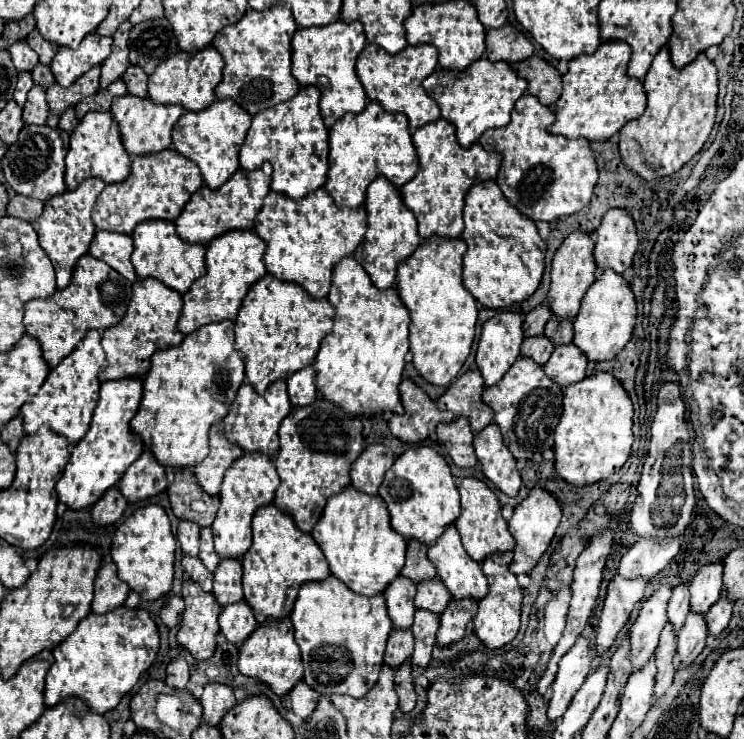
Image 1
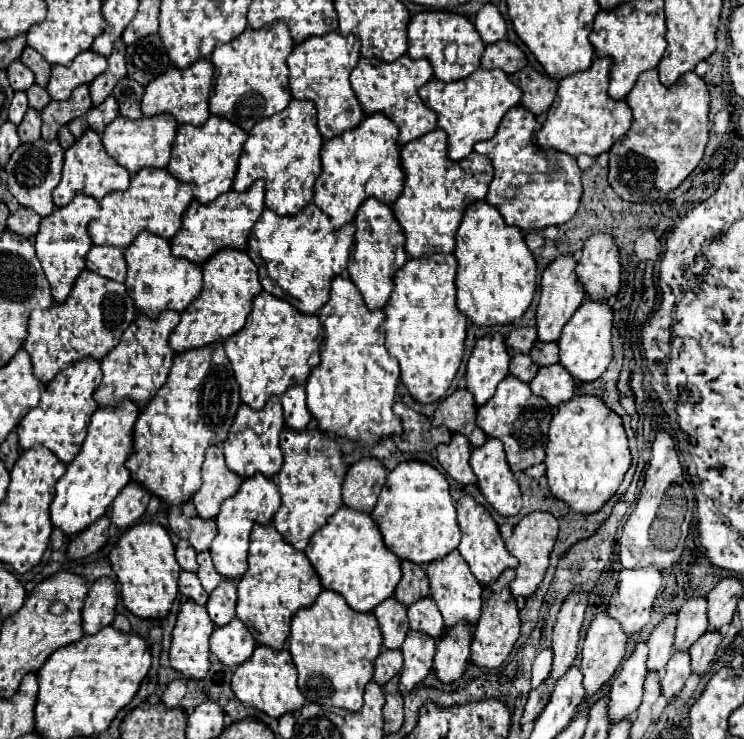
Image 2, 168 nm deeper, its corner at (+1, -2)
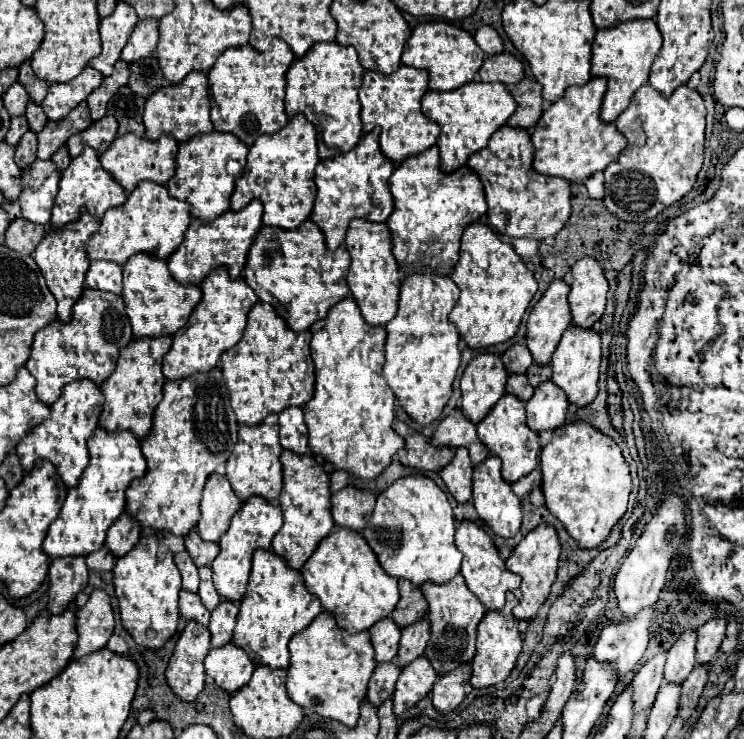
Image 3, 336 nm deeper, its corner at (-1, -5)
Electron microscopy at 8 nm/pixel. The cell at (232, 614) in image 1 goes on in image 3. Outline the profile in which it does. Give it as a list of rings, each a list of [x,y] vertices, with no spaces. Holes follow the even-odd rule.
[[[232,644],[222,646],[220,650],[210,650],[204,660],[204,668],[206,676],[228,694],[234,694],[246,686],[254,672],[254,664],[248,654],[244,654],[244,650],[236,650]]]

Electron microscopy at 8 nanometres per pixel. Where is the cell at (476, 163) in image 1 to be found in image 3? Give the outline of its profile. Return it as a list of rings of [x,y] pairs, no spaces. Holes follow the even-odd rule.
[[[432,146],[422,154],[406,158],[390,176],[394,212],[388,218],[392,254],[404,276],[440,274],[448,276],[458,262],[460,238],[468,224],[486,214],[486,198],[480,178],[468,168],[452,174],[440,170],[438,148]]]

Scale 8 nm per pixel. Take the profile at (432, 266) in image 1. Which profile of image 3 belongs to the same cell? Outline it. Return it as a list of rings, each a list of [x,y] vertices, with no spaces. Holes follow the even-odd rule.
[[[412,274],[402,282],[398,314],[386,324],[384,376],[402,410],[420,426],[440,418],[452,394],[452,382],[460,366],[458,334],[448,324],[448,314],[458,300],[458,286],[450,276]]]

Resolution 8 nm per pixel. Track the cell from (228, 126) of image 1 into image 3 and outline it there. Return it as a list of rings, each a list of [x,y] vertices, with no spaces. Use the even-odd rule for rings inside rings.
[[[200,134],[198,138],[192,138],[178,148],[178,158],[176,158],[176,174],[172,180],[168,180],[168,192],[176,200],[184,200],[190,204],[190,214],[202,222],[212,222],[220,214],[224,214],[230,206],[230,196],[234,192],[234,184],[238,176],[228,174],[226,162],[236,160],[240,162],[240,168],[246,166],[246,154],[248,148],[234,138],[232,134]]]

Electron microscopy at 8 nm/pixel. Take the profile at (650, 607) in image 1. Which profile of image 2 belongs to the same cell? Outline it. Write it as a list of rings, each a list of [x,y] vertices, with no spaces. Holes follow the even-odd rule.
[[[636,643],[632,655],[628,655],[610,685],[610,723],[616,719],[630,717],[638,711],[642,701],[642,685],[646,679],[646,661],[648,661],[648,643]]]

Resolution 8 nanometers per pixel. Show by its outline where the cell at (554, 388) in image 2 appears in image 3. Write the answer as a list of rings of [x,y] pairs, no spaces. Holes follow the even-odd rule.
[[[544,382],[544,386],[540,386],[526,402],[528,426],[538,434],[544,430],[556,430],[564,424],[566,410],[568,398],[564,398],[564,392],[556,384]]]

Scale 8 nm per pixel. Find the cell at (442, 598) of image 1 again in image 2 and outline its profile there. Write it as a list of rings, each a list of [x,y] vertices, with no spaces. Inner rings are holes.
[[[430,595],[418,599],[408,607],[408,621],[412,629],[422,631],[426,635],[440,637],[444,633],[444,619]]]

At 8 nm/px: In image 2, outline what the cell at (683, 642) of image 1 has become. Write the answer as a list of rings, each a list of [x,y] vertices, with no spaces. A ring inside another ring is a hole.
[[[674,651],[674,655],[670,657],[664,671],[666,673],[662,675],[662,693],[666,699],[670,699],[680,693],[680,689],[684,687],[686,679],[692,673],[690,653],[688,651]]]

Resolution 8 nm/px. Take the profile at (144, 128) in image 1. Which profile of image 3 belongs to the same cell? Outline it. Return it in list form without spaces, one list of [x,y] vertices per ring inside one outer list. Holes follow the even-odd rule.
[[[124,134],[112,142],[108,152],[100,156],[100,162],[104,170],[126,190],[132,192],[138,182],[150,180],[156,184],[166,184],[174,172],[176,172],[176,152],[178,152],[178,142],[172,136],[162,136],[160,140],[152,142],[146,138],[138,138],[134,134]]]

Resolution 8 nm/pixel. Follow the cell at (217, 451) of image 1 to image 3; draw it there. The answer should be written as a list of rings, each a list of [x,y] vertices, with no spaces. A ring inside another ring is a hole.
[[[212,474],[202,494],[202,518],[198,522],[198,534],[206,542],[218,542],[230,528],[232,516],[240,510],[242,502],[236,498],[226,476]]]

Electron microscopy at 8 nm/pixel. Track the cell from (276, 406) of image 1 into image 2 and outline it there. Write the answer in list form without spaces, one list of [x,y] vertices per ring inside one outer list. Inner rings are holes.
[[[278,395],[270,397],[266,401],[264,409],[260,409],[260,411],[242,403],[238,413],[236,413],[236,419],[228,431],[228,437],[222,445],[226,465],[234,473],[238,473],[240,477],[248,477],[254,473],[262,473],[266,477],[272,477],[282,467],[282,451],[278,445],[278,435],[282,429],[284,429],[284,419],[282,419],[282,403],[280,403]]]

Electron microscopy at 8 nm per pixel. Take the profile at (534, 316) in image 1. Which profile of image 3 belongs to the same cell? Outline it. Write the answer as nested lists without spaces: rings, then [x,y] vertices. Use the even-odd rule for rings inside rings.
[[[514,344],[510,350],[502,354],[502,362],[508,374],[524,374],[534,360],[524,344]]]

